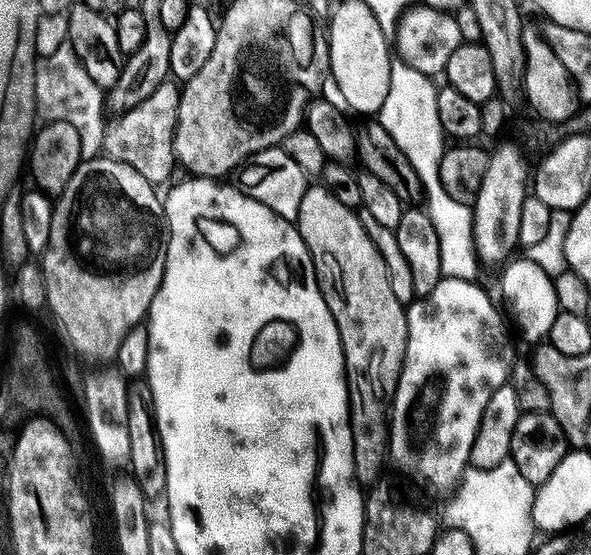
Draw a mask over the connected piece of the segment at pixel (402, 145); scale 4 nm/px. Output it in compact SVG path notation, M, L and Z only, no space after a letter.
M403 62L393 63L390 70L390 88L386 100L378 113L378 123L394 138L398 150L406 156L406 162L418 174L422 189L422 200L430 222L434 222L434 230L438 233L438 247L442 250L442 270L450 278L476 280L482 271L480 258L474 246L474 222L471 207L462 202L454 202L446 190L442 190L442 178L438 174L438 166L442 162L442 154L446 147L446 137L438 122L438 88L433 77Z

